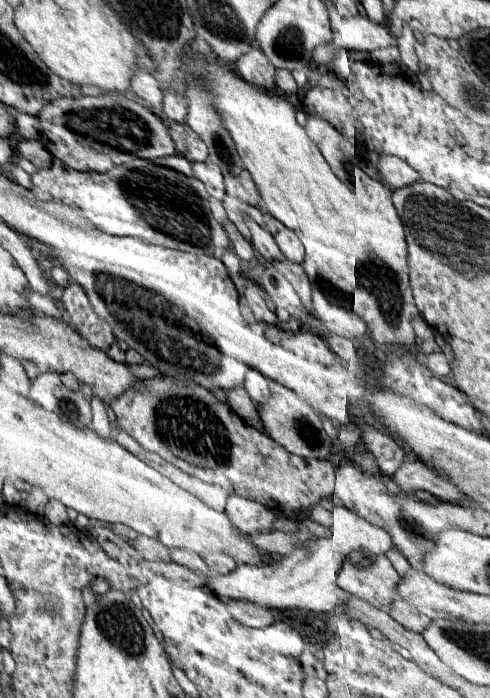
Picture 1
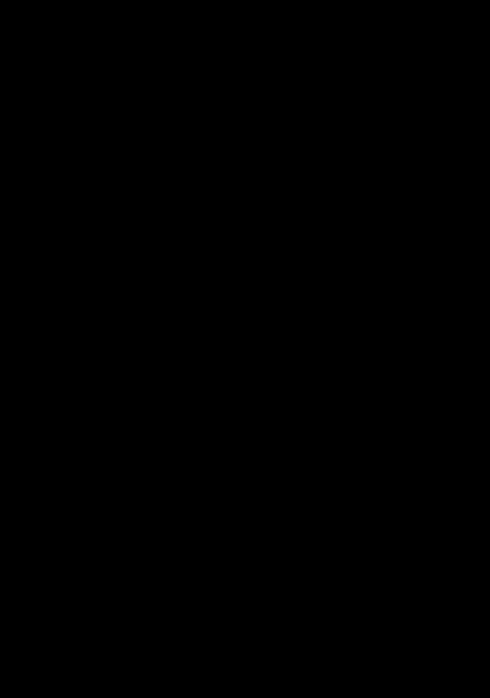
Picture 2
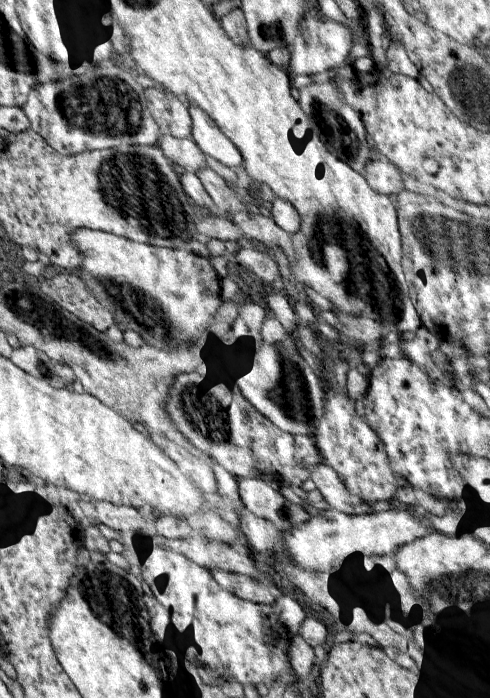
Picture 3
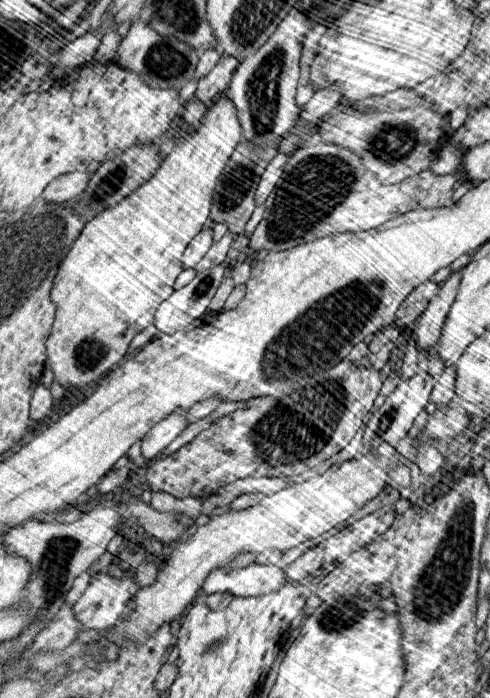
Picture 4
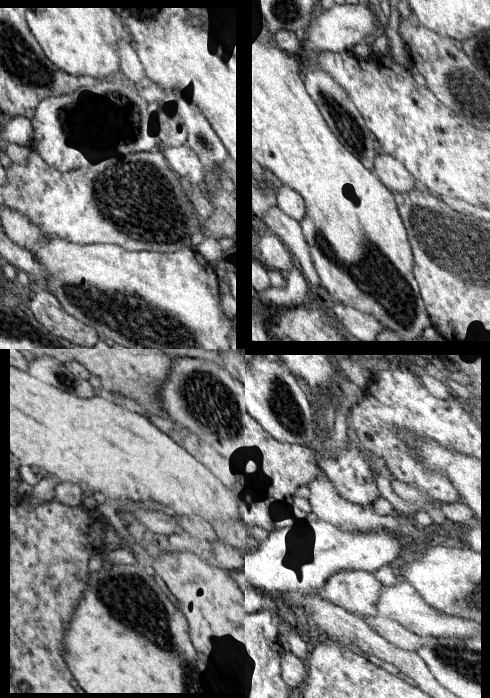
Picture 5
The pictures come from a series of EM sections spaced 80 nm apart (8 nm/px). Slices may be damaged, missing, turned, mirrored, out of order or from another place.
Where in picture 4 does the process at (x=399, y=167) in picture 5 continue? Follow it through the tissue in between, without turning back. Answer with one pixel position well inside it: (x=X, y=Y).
(x=63, y=191)

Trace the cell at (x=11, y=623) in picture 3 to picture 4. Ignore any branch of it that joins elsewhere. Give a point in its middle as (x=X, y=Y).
(x=429, y=557)

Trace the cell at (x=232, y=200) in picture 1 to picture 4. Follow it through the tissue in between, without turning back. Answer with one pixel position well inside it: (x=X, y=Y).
(x=233, y=199)

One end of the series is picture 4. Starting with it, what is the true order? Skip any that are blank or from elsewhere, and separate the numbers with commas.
4, 1, 5, 3

